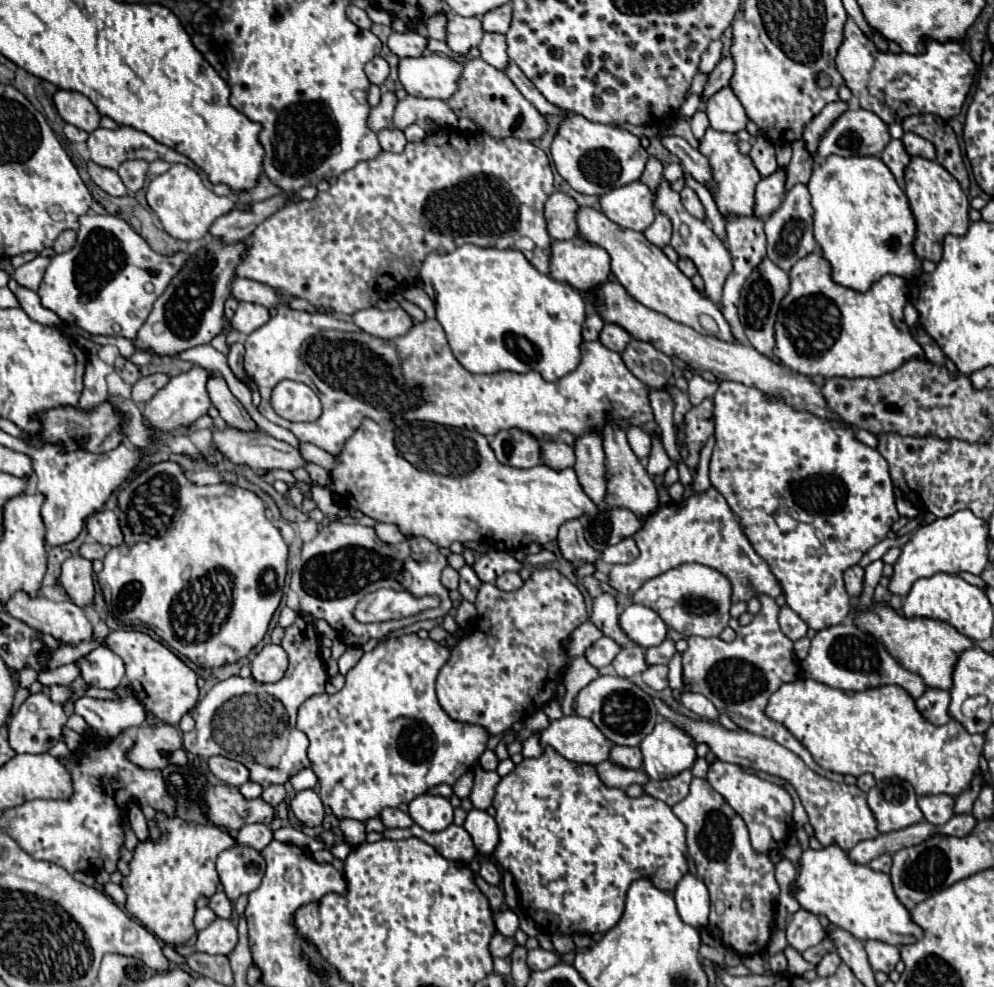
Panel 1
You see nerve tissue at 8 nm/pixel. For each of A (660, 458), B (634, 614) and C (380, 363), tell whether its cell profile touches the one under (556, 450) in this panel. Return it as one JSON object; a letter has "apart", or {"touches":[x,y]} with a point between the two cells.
{"A":"apart","B":"apart","C":{"touches":[558,442]}}

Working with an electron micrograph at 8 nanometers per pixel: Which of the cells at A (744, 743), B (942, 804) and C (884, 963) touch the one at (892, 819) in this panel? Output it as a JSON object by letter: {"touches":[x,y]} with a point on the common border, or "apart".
{"A":{"touches":[872,813]},"B":{"touches":[919,808]},"C":"apart"}

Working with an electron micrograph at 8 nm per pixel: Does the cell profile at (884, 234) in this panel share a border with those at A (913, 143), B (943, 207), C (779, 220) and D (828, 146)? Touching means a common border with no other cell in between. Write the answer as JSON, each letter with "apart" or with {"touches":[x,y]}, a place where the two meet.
{"A":"apart","B":{"touches":[915,224]},"C":{"touches":[812,217]},"D":{"touches":[846,157]}}

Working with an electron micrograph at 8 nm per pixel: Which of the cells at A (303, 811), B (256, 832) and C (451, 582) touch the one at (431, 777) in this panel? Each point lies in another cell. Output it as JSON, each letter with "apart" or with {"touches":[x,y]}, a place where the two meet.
{"A":{"touches":[319,798]},"B":"apart","C":"apart"}

